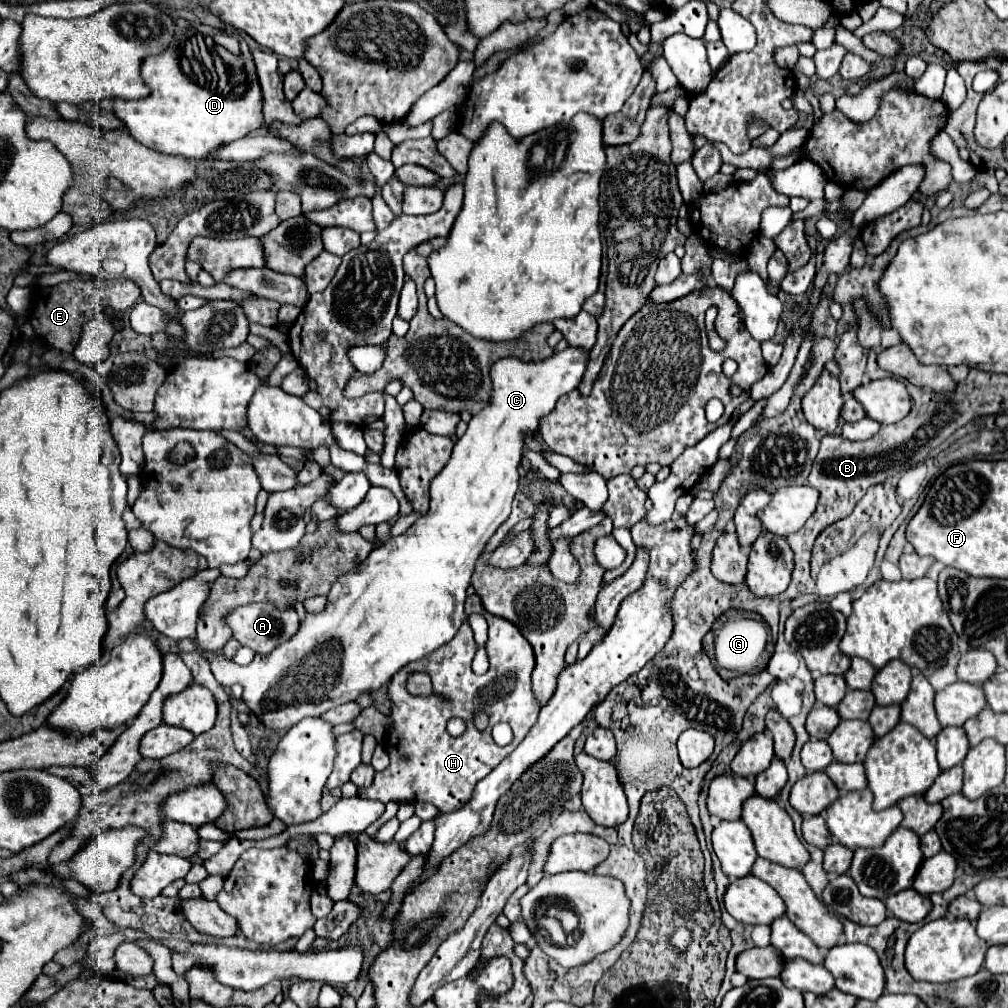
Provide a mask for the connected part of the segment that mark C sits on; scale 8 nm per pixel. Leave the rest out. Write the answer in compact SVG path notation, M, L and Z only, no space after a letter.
M568 347L554 353L546 361L524 363L516 357L506 357L492 367L492 401L472 417L466 433L454 445L446 467L430 483L430 511L418 519L400 537L390 537L376 547L354 571L342 575L330 589L326 607L320 613L306 613L298 631L272 653L256 653L250 665L236 665L212 653L212 673L224 687L242 685L242 699L268 729L290 729L304 717L320 717L328 709L354 701L362 693L374 693L388 685L392 675L406 663L418 661L440 645L448 643L464 623L466 587L474 573L474 563L480 557L486 541L508 519L512 499L518 491L518 463L524 449L524 433L538 429L540 417L548 415L556 401L576 389L586 373L588 351Z

